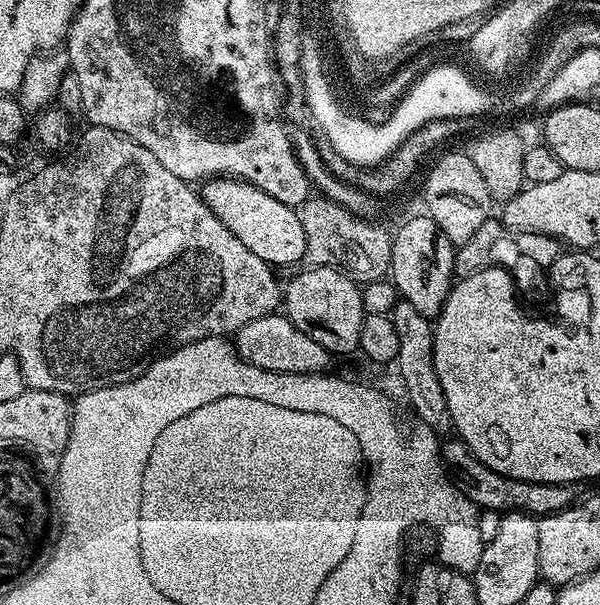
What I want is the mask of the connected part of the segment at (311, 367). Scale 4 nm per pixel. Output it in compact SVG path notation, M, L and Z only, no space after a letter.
M275 314L256 318L240 326L240 330L234 333L232 343L235 352L242 360L247 360L252 366L269 372L283 372L284 374L322 374L332 360L332 353L320 342L308 338L304 330L300 330L284 314Z

